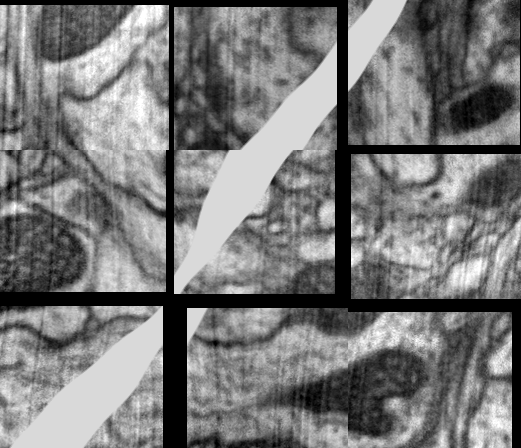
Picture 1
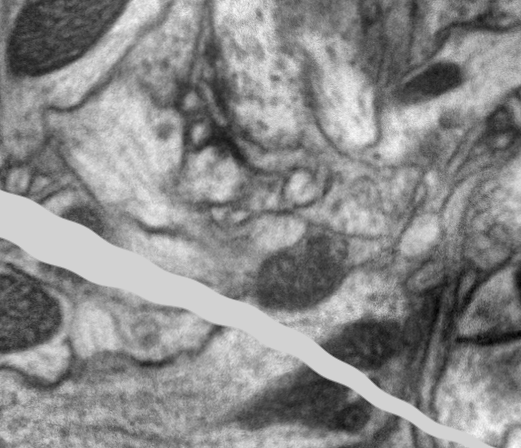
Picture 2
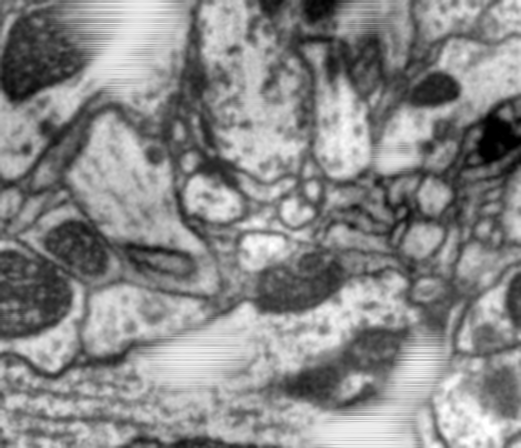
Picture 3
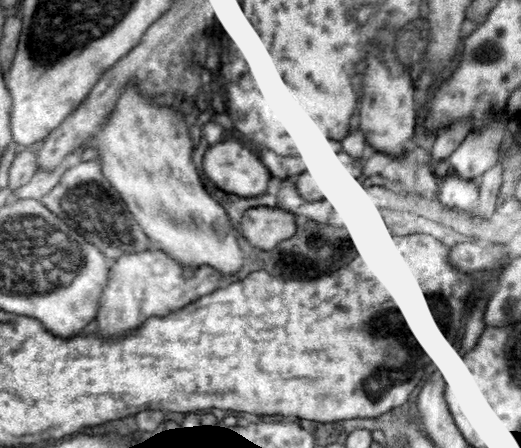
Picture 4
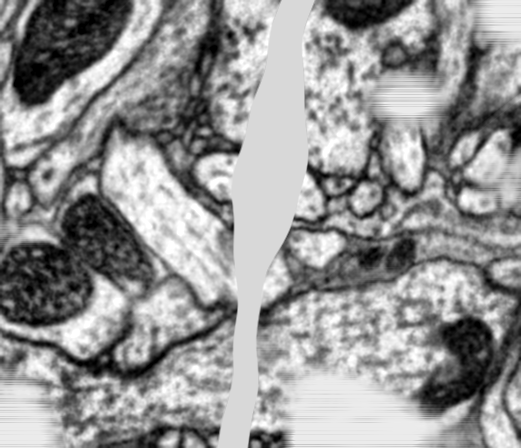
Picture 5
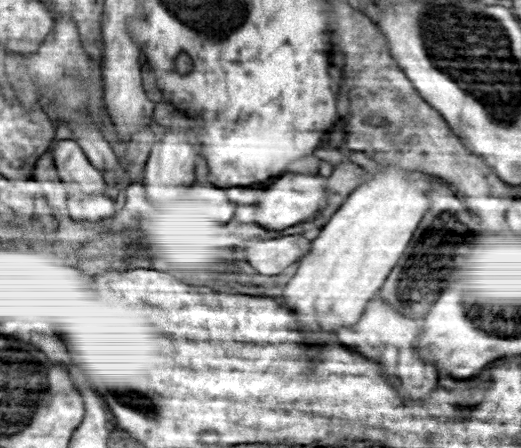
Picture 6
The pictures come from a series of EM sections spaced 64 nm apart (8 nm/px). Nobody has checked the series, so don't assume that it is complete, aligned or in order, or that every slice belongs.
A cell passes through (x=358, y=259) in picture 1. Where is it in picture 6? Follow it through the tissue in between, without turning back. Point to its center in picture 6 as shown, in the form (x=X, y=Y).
(x=269, y=258)

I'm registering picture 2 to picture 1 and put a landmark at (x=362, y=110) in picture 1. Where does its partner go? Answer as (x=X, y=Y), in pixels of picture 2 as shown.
(x=311, y=94)

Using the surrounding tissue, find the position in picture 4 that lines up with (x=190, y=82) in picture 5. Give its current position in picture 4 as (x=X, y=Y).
(x=199, y=67)

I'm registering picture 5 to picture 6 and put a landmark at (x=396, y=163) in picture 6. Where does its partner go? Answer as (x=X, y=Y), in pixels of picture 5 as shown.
(x=130, y=143)

